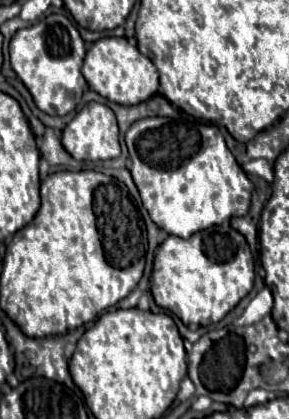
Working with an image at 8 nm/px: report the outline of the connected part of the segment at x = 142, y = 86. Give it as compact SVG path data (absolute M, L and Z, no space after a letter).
M136 25L133 37L110 36L94 41L86 53L82 75L96 93L120 105L138 105L158 91L158 71L154 63L138 51Z

